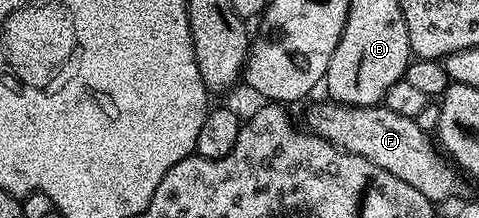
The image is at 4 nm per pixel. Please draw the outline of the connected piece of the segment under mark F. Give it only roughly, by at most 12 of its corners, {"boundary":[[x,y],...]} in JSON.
{"boundary":[[314,104],[305,127],[431,202],[450,172],[431,133],[384,106]]}

